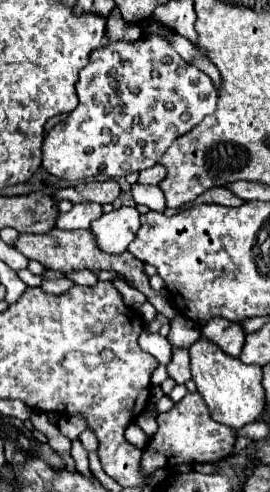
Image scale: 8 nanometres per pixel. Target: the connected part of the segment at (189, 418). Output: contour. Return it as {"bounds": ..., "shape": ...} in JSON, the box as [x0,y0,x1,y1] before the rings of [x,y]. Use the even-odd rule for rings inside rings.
{"bounds":[142,392,236,476],"shape":[[[198,392],[186,394],[178,404],[172,406],[166,414],[158,414],[158,432],[148,440],[142,454],[142,476],[152,476],[160,468],[174,468],[180,464],[198,464],[198,462],[220,462],[234,452],[236,430],[226,428],[212,420],[206,402]]]}

